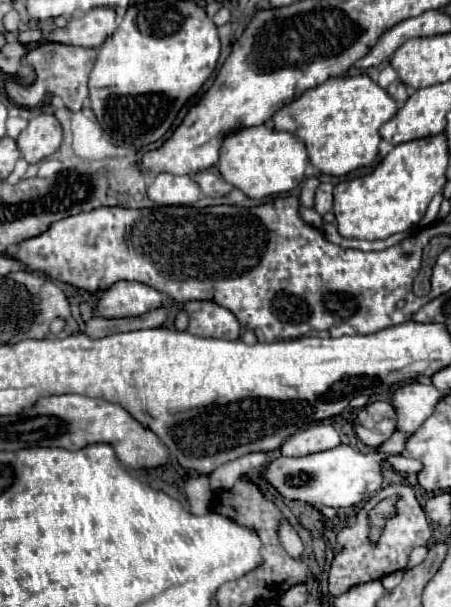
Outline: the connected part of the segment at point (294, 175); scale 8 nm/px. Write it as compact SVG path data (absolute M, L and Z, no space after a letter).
M253 126L241 128L223 140L217 168L225 182L243 190L249 198L261 200L265 196L291 192L303 180L307 162L305 146L293 134L275 132L269 126Z

